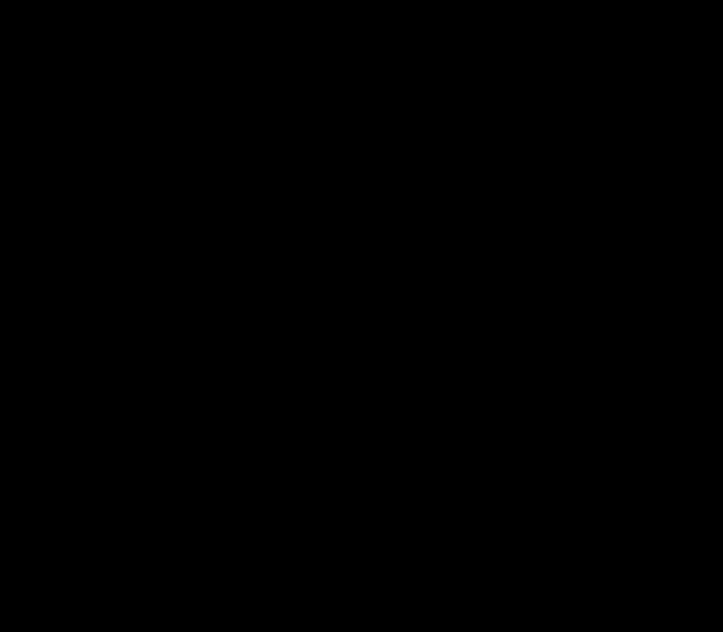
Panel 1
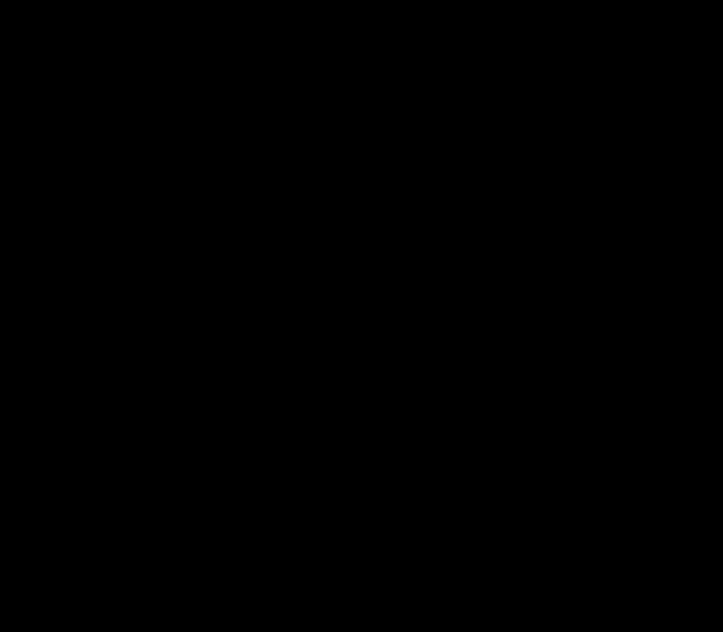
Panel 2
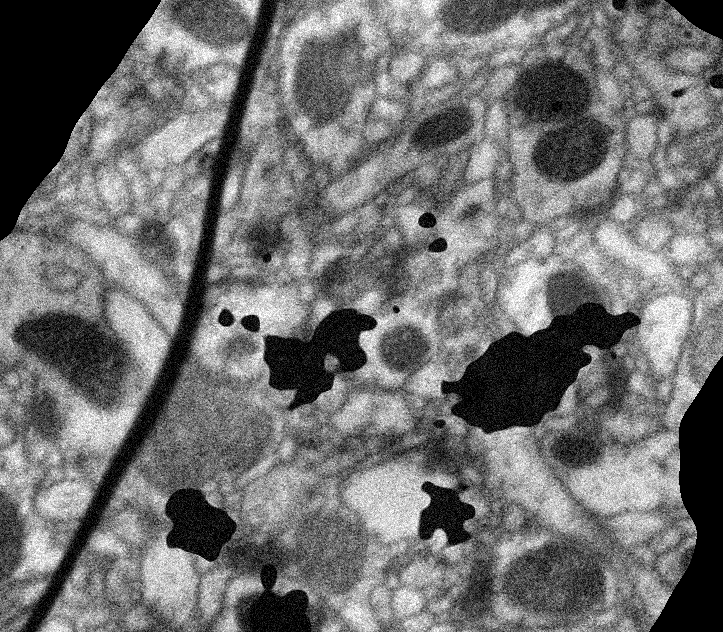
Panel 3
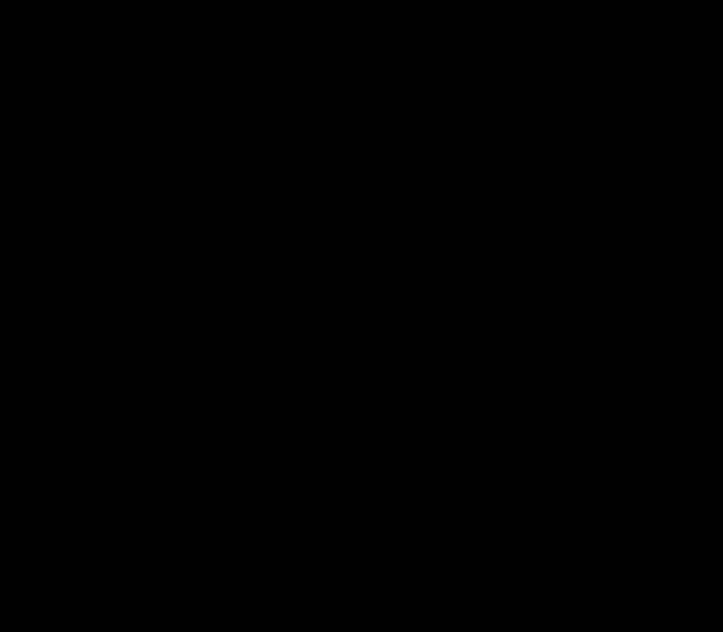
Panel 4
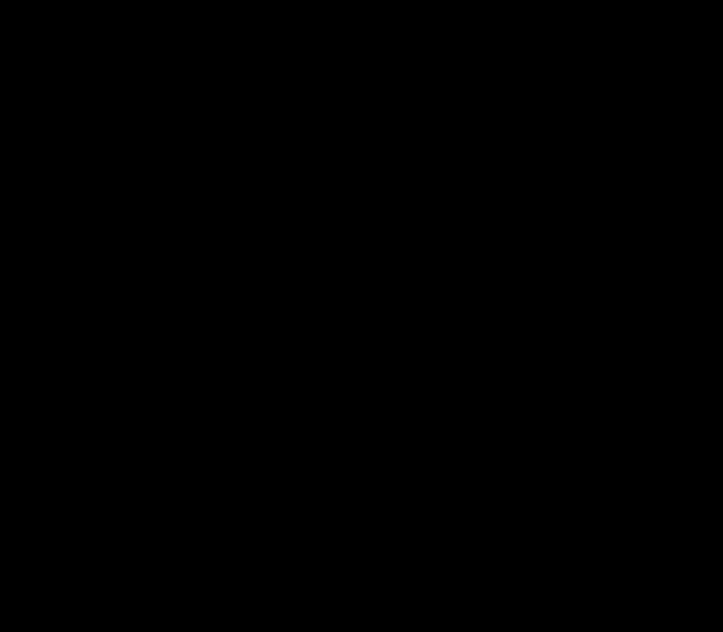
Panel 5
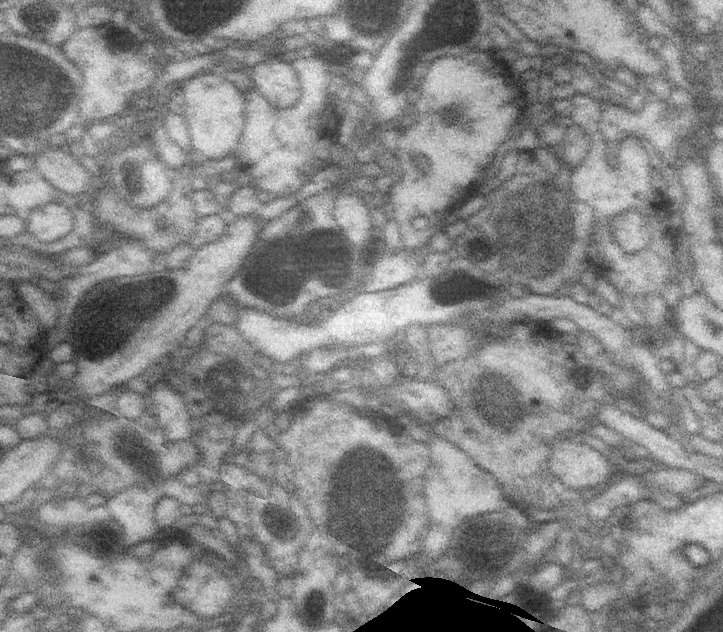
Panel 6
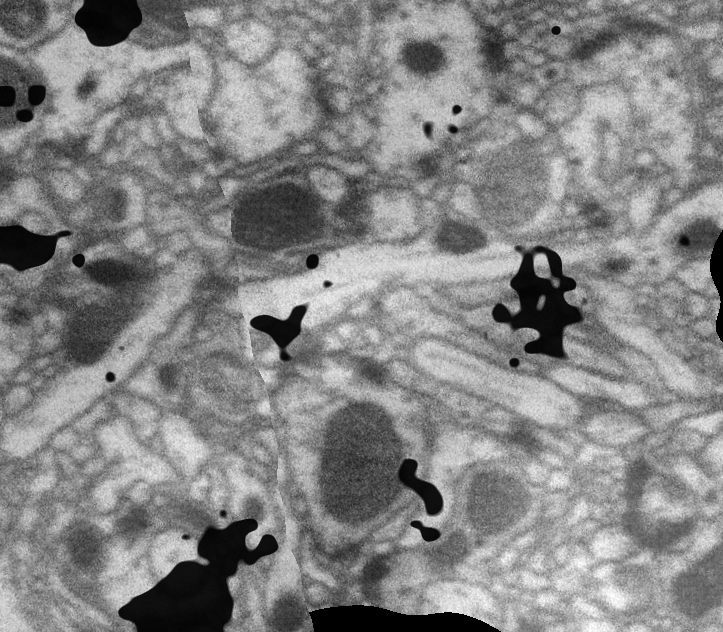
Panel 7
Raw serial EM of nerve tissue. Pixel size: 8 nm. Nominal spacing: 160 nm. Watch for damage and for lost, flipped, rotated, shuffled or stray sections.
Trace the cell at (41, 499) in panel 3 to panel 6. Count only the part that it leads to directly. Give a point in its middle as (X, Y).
(580, 467)

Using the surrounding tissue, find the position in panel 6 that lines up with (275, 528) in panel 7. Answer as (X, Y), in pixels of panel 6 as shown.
(299, 549)

